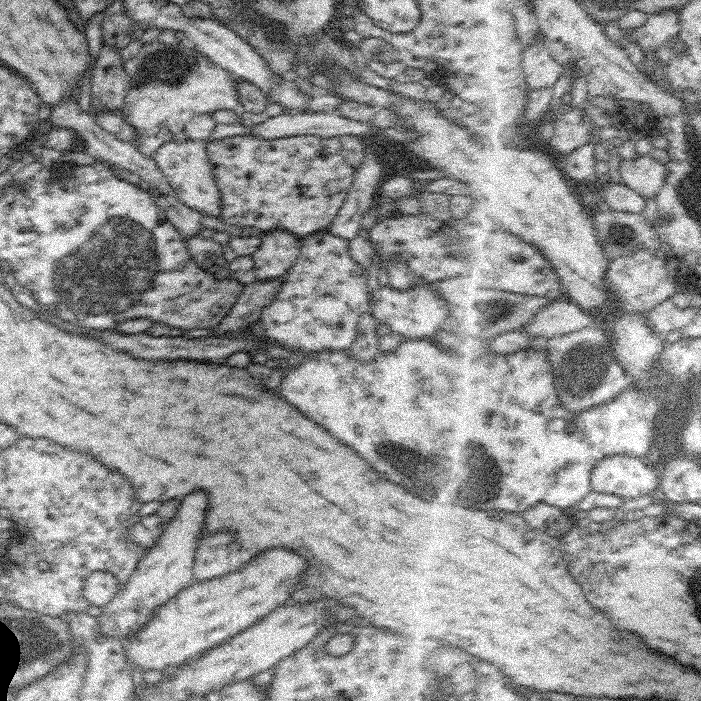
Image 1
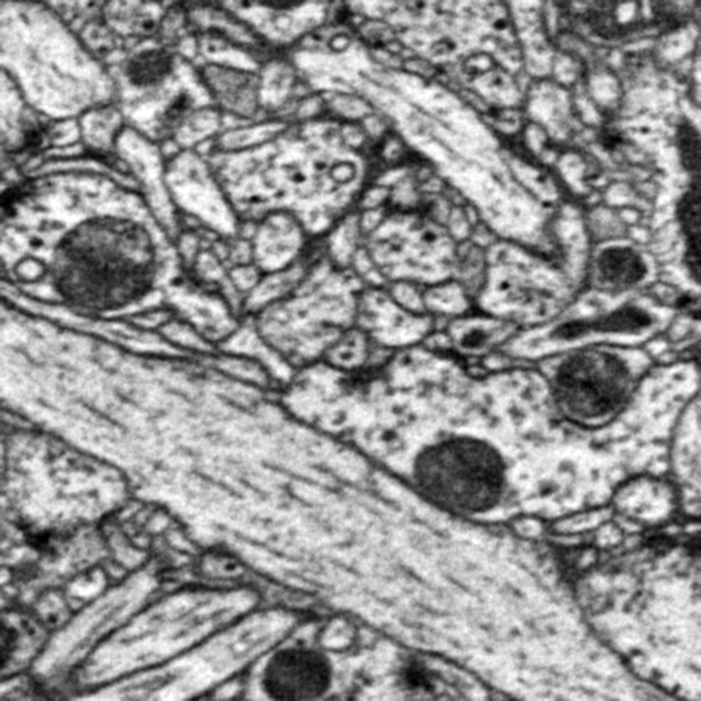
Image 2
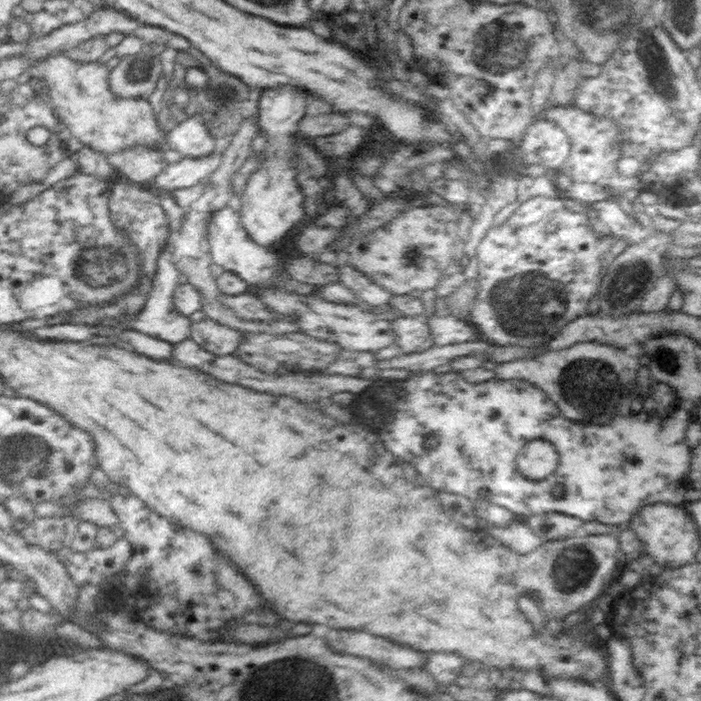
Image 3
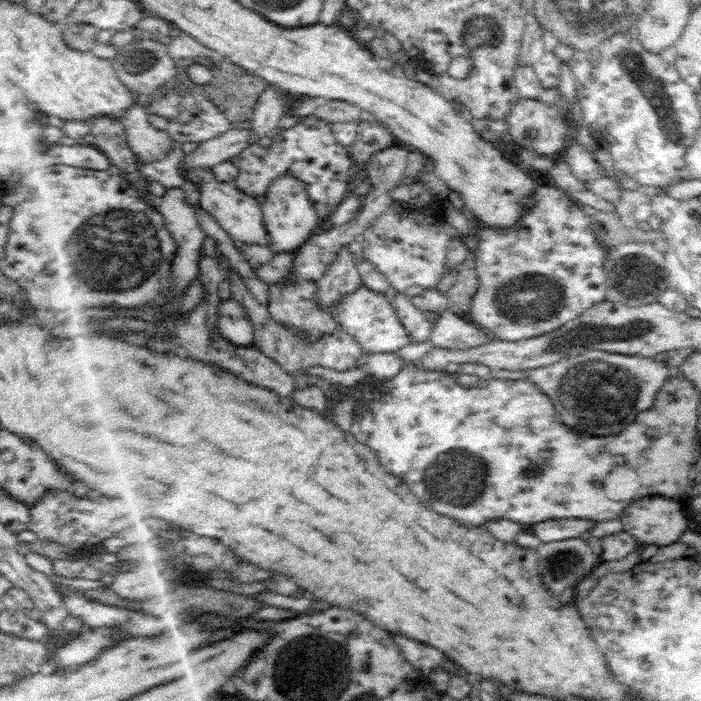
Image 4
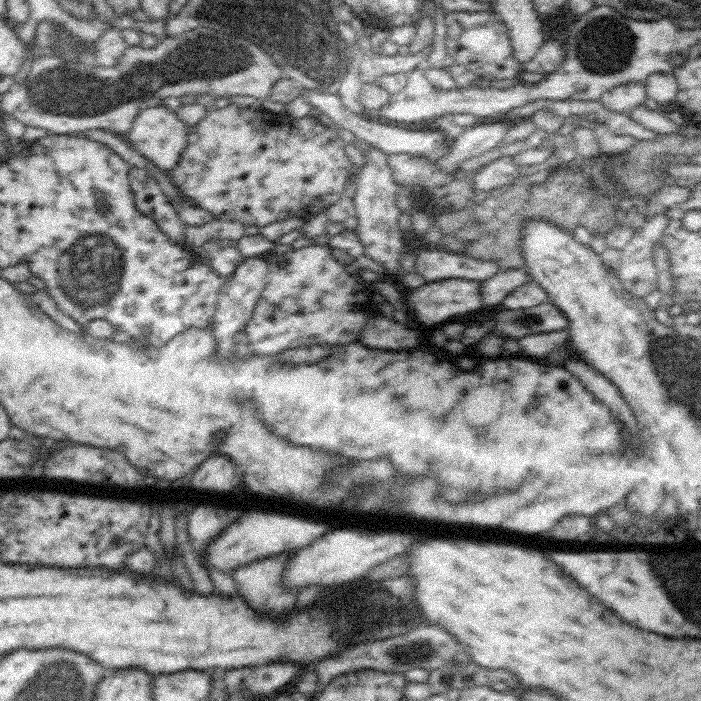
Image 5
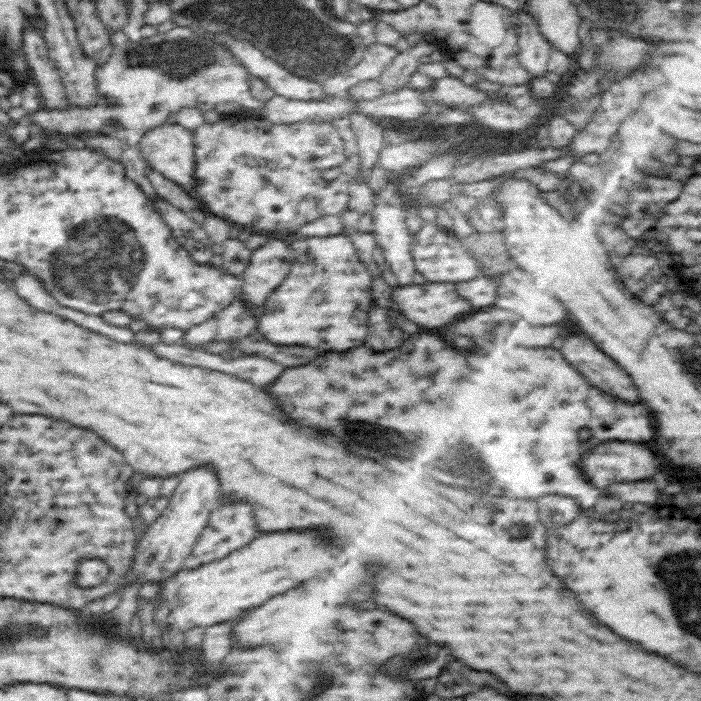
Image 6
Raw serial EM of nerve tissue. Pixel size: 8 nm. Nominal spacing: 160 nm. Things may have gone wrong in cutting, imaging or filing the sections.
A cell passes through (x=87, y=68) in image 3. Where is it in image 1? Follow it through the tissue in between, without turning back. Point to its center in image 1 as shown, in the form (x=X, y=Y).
(x=29, y=32)

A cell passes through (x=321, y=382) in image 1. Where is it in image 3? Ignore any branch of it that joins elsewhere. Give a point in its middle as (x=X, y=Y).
(x=605, y=472)

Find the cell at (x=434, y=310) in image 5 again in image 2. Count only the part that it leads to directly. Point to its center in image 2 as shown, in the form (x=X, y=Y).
(x=385, y=321)

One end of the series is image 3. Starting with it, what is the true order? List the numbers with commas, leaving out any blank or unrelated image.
3, 4, 2, 1, 6, 5

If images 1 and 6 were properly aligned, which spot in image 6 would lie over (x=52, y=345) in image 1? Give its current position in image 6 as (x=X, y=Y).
(x=49, y=335)

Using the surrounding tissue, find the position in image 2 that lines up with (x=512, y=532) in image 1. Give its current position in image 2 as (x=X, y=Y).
(x=509, y=538)

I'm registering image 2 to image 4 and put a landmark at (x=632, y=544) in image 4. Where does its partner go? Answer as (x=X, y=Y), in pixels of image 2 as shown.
(x=636, y=542)

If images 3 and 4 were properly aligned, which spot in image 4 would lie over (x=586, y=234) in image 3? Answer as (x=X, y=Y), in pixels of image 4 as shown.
(x=589, y=236)

